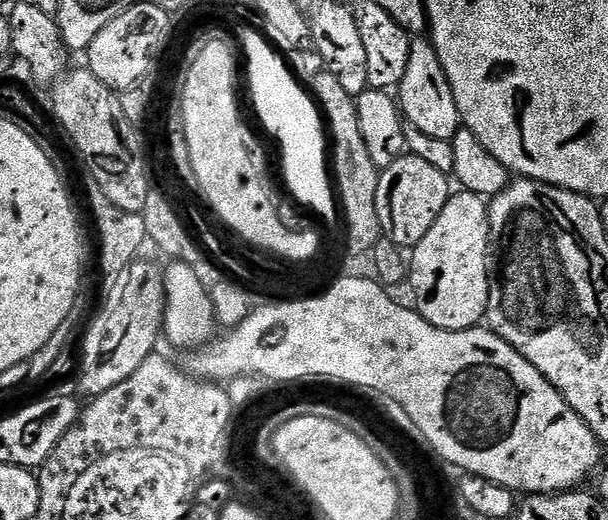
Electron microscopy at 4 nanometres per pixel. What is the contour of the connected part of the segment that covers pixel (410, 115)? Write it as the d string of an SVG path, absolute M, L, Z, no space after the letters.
M412 41L409 68L405 68L405 80L401 80L397 87L397 101L406 125L425 132L425 136L433 136L433 140L450 142L461 129L457 100L453 100L449 76L445 76L445 68L441 68L441 60L430 41Z

